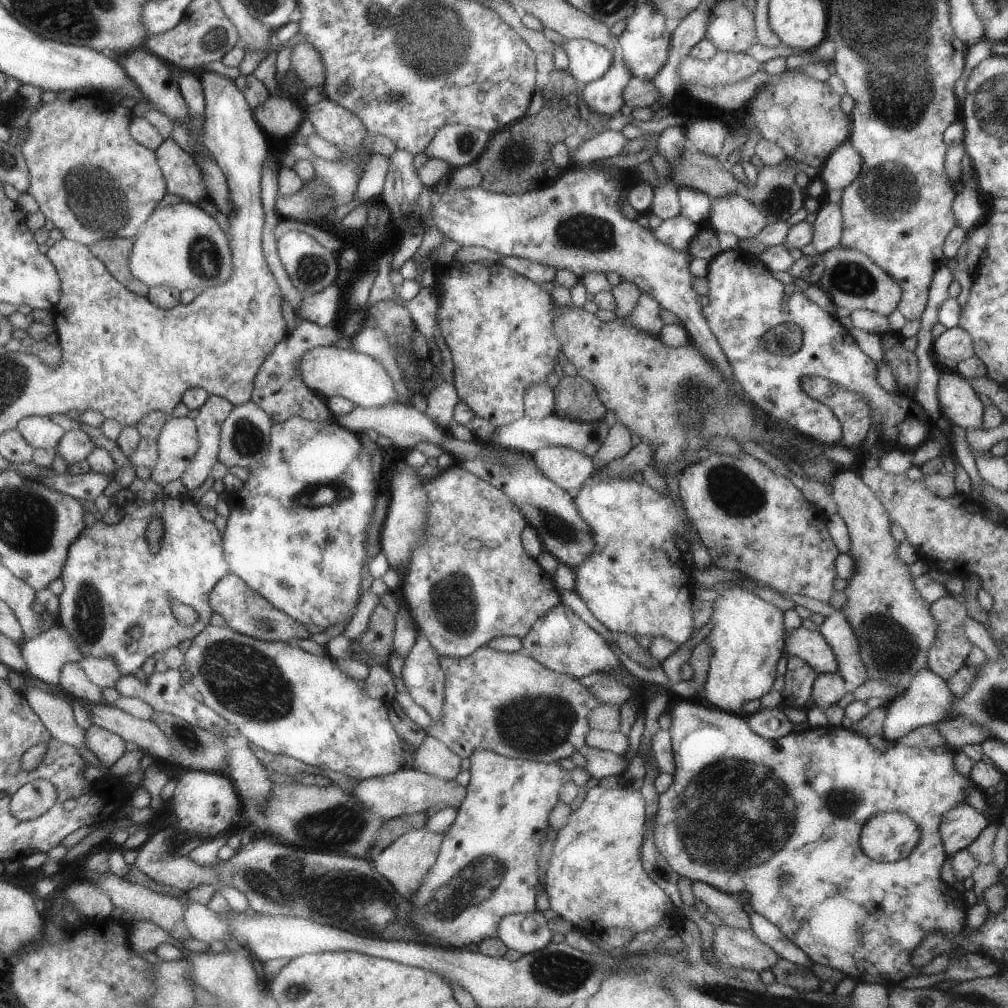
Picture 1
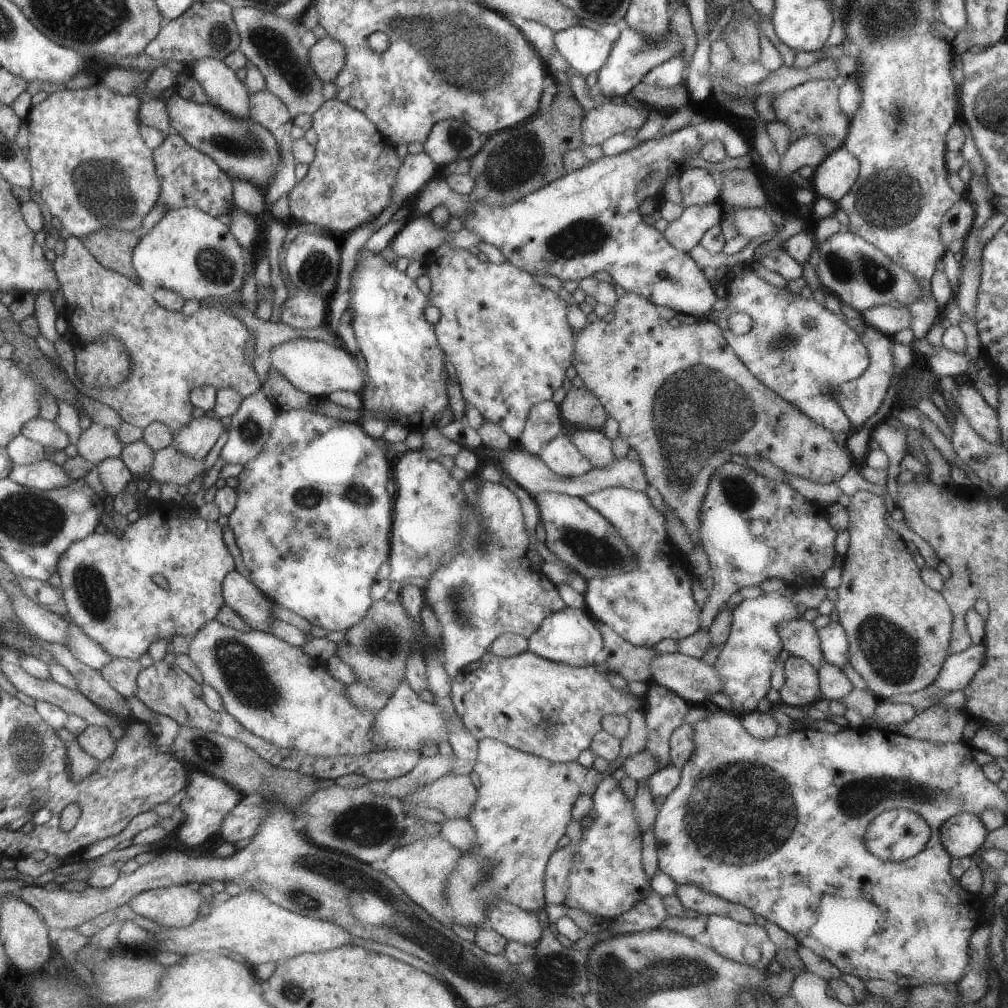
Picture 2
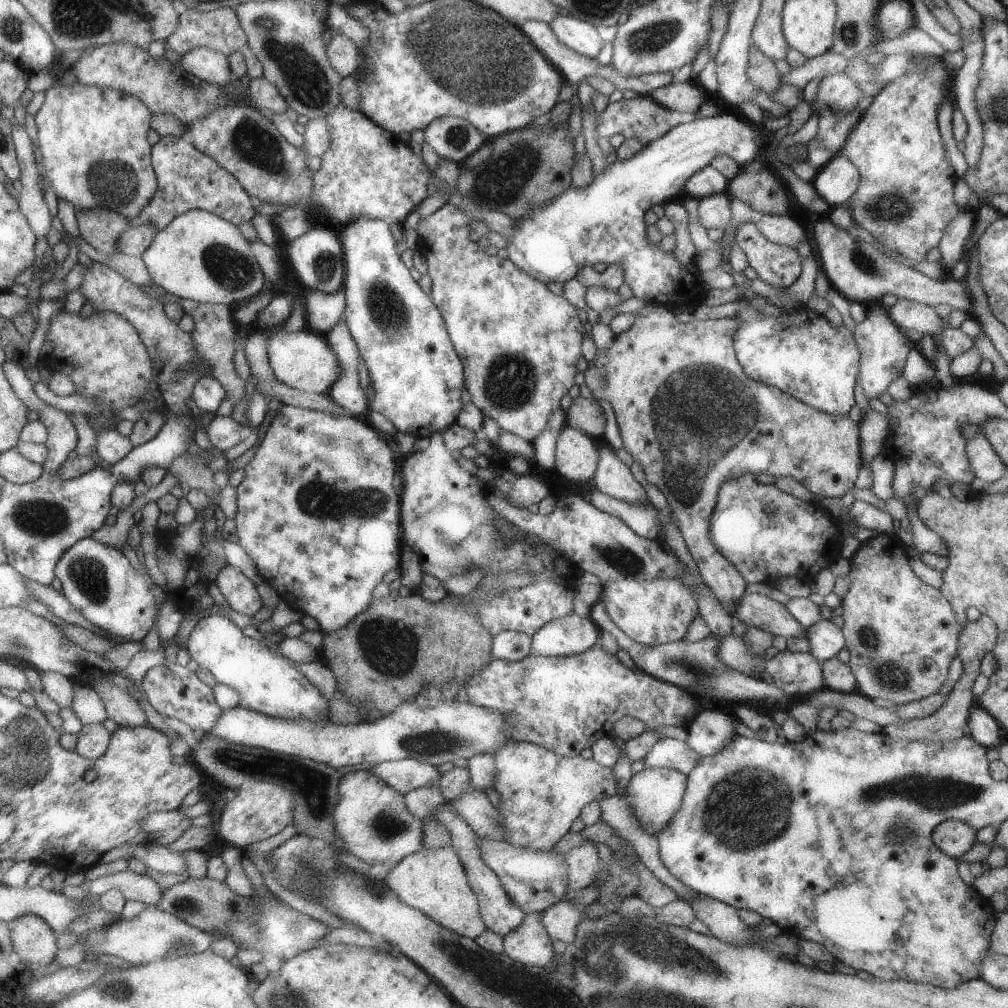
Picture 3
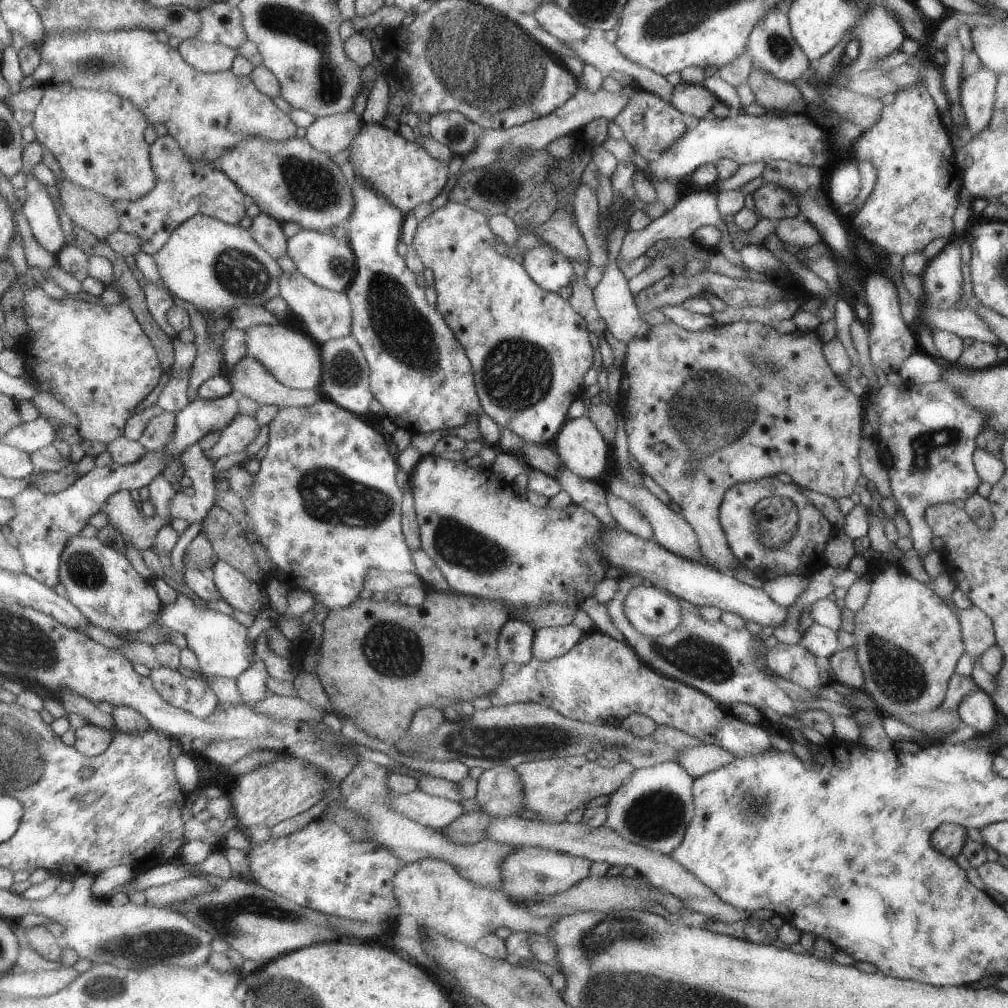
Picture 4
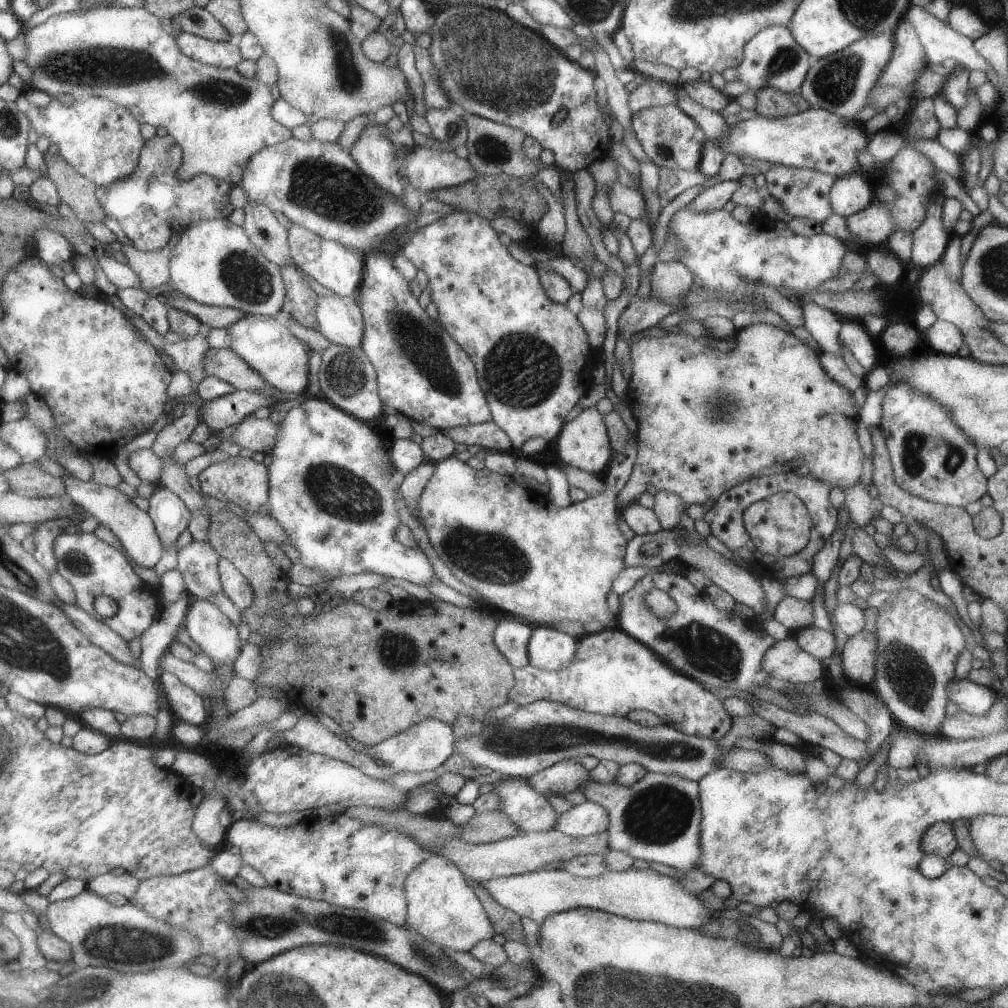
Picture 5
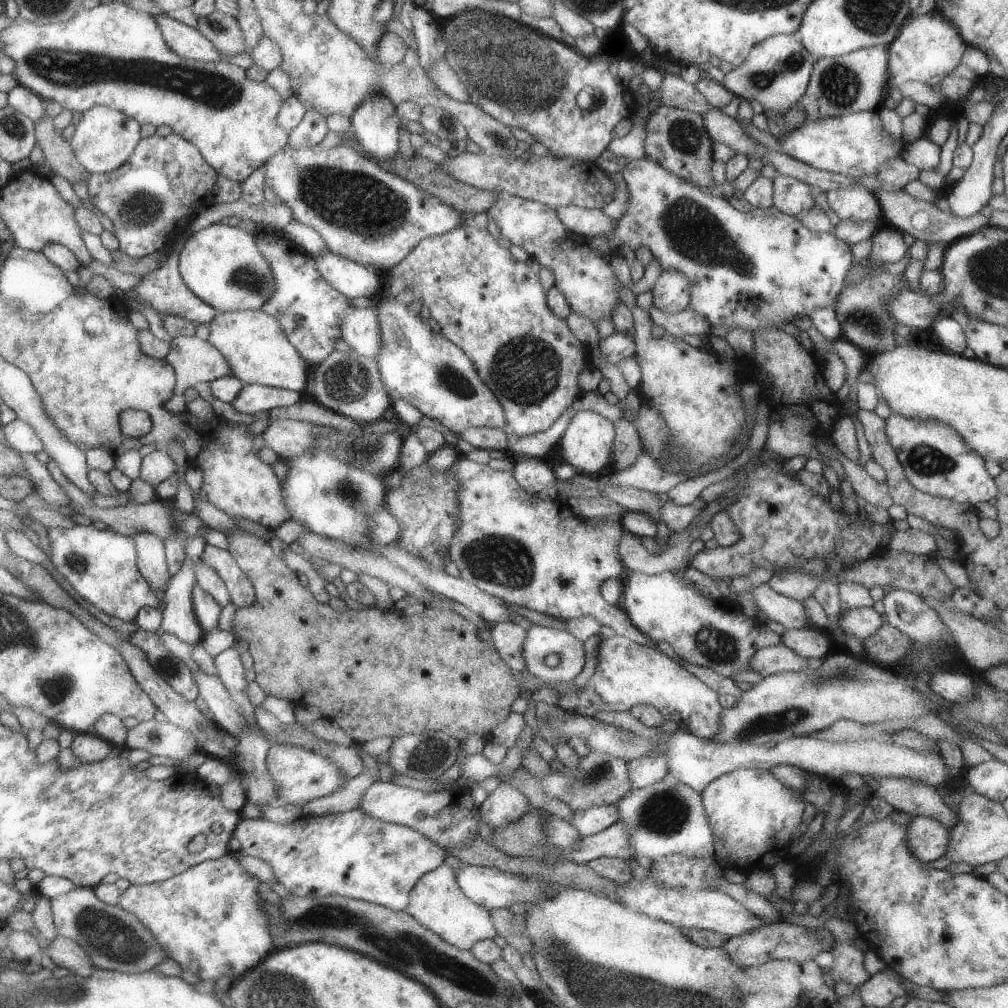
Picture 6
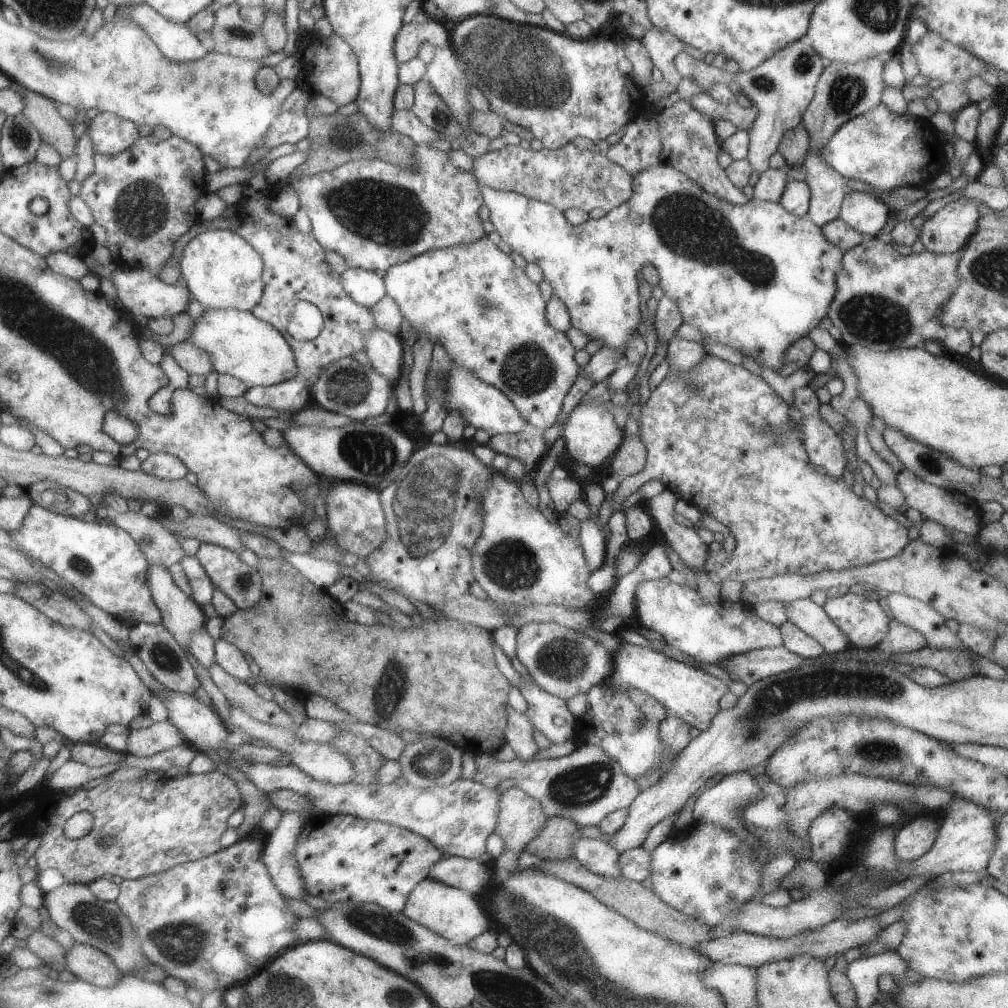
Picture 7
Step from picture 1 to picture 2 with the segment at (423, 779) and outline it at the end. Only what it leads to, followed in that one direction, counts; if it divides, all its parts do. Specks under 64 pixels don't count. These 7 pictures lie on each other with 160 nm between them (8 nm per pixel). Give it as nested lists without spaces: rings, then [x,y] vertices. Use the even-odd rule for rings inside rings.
[[[448,774],[417,787],[402,799],[403,806],[426,805],[445,814],[448,819],[468,818],[479,797],[470,775]]]

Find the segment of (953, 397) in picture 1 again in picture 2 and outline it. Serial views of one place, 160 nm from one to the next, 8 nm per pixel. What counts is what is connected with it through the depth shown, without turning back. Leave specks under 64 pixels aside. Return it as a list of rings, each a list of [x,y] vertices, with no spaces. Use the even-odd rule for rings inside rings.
[[[958,385],[956,392],[958,406],[974,430],[989,443],[1002,444],[997,410],[984,400],[980,391],[974,386]]]

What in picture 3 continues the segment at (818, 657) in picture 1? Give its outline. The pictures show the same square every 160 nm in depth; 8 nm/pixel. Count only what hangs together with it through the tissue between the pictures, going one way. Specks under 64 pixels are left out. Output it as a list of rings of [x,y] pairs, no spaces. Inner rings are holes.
[[[744,593],[735,602],[736,620],[784,638],[802,636],[804,627],[788,612],[785,604],[758,593]]]

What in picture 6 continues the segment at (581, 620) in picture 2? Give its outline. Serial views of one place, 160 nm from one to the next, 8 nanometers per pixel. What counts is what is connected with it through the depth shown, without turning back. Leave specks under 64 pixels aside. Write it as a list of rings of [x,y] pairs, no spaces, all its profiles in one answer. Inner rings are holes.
[[[534,625],[527,630],[528,636],[524,640],[524,659],[527,671],[537,678],[542,678],[544,682],[570,682],[582,672],[585,665],[586,652],[584,642],[574,638],[570,632],[556,630],[556,628],[544,628],[544,626]],[[548,654],[557,654],[560,658],[560,664],[556,668],[550,668],[544,664],[544,659]]]

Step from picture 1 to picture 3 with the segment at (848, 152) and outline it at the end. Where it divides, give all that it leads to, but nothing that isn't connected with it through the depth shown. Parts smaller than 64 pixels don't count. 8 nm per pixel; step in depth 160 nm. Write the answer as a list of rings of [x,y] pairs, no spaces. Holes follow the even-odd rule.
[[[838,152],[818,170],[812,185],[833,208],[848,201],[860,181],[861,174],[856,165],[842,152]]]

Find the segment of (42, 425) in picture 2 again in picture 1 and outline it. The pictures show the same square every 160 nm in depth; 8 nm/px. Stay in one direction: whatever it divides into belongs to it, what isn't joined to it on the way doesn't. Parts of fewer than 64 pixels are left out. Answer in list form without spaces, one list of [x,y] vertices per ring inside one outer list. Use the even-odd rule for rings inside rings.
[[[26,417],[17,422],[16,428],[24,440],[36,448],[54,448],[66,434],[63,427],[54,423],[49,417]]]

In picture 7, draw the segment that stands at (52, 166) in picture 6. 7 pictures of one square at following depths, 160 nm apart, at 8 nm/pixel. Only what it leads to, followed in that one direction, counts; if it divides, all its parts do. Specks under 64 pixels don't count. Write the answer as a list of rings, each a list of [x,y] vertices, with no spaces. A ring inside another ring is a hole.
[[[12,82],[9,86],[24,99],[22,114],[38,129],[43,142],[54,147],[63,159],[75,154],[76,138],[73,125],[62,118],[57,102]]]

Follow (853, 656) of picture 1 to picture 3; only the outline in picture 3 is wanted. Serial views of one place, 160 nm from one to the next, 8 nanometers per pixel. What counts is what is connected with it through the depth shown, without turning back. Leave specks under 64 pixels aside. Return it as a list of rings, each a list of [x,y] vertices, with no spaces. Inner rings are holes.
[[[820,619],[805,631],[809,640],[810,652],[818,660],[828,660],[838,655],[845,647],[843,630],[830,619]]]

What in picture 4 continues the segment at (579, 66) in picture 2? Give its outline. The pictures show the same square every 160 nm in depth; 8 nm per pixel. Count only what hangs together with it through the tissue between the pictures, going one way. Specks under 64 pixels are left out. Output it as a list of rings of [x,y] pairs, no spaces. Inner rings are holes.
[[[554,1],[544,2],[538,5],[534,18],[562,43],[569,43],[574,40],[584,40],[590,34],[594,34],[587,26],[576,22],[561,6]]]

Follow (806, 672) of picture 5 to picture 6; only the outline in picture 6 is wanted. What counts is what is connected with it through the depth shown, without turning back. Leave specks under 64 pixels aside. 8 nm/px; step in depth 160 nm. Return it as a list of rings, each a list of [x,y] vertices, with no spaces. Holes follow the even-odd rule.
[[[783,643],[773,645],[772,647],[760,648],[752,660],[750,660],[750,668],[760,676],[768,677],[785,671],[794,671],[808,668],[808,658],[796,654],[794,650],[790,650]]]

